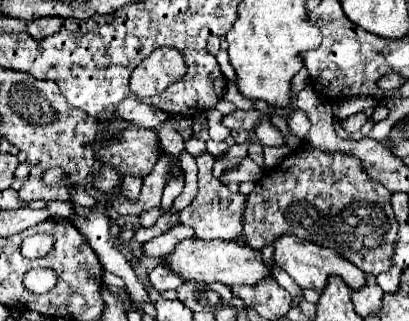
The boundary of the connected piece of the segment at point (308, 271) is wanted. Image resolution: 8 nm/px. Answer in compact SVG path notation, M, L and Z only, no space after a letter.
M285 234L279 236L273 242L275 248L275 262L301 286L301 288L313 288L317 292L321 292L325 288L325 282L329 276L341 276L345 280L345 284L349 288L359 288L359 284L363 284L363 270L355 268L349 260L345 260L343 256L339 256L337 252L333 252L331 248L323 248L311 242L299 242L295 236Z

